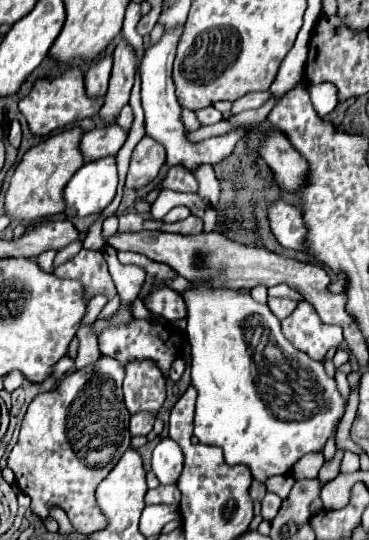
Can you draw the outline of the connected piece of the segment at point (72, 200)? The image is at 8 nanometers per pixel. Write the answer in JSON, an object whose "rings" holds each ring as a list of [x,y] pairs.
{"rings":[[[114,157],[84,163],[64,189],[64,215],[86,217],[92,213],[102,213],[112,203],[116,187],[118,173]]]}

